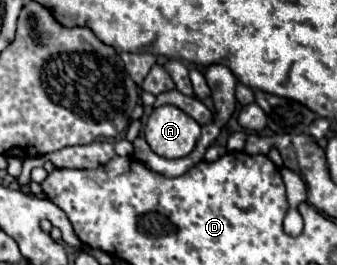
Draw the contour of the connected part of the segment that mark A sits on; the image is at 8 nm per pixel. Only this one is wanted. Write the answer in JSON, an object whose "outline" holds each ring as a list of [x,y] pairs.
{"outline":[[[160,106],[146,118],[144,140],[162,158],[184,158],[200,140],[200,124],[176,106]]]}

